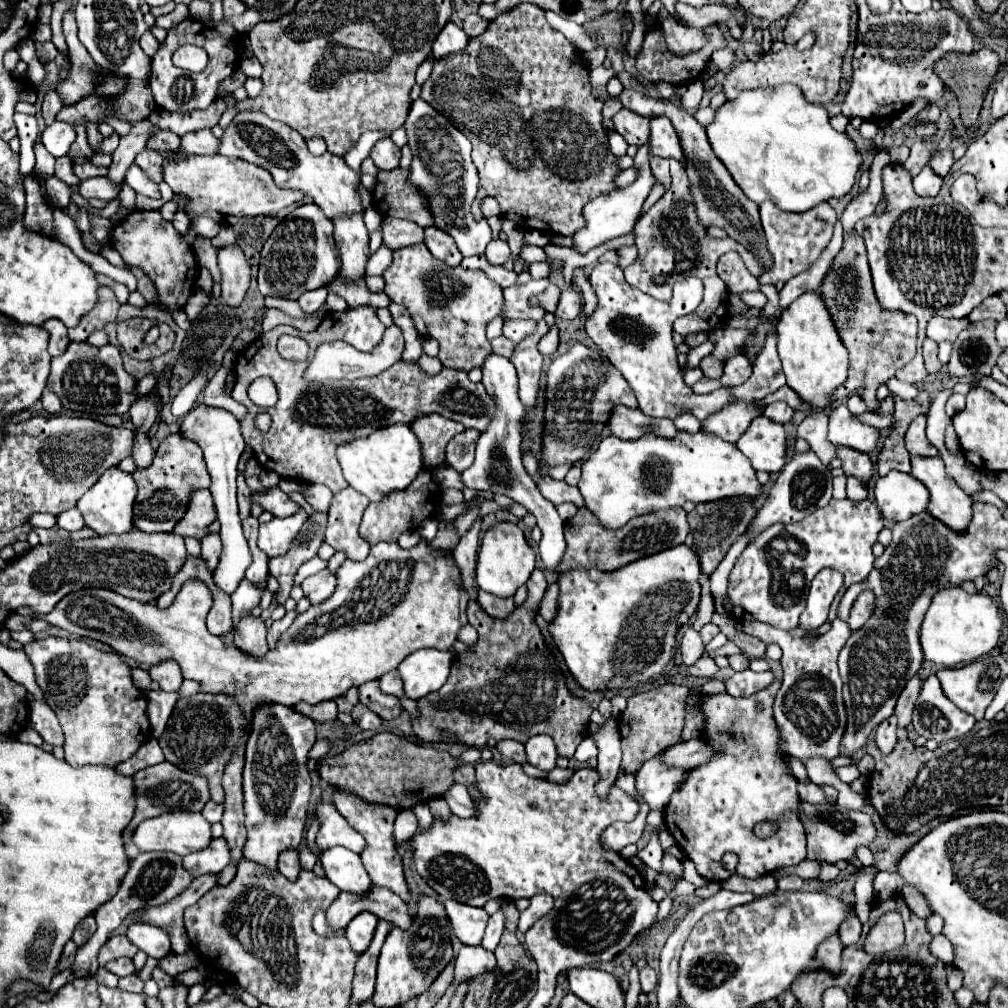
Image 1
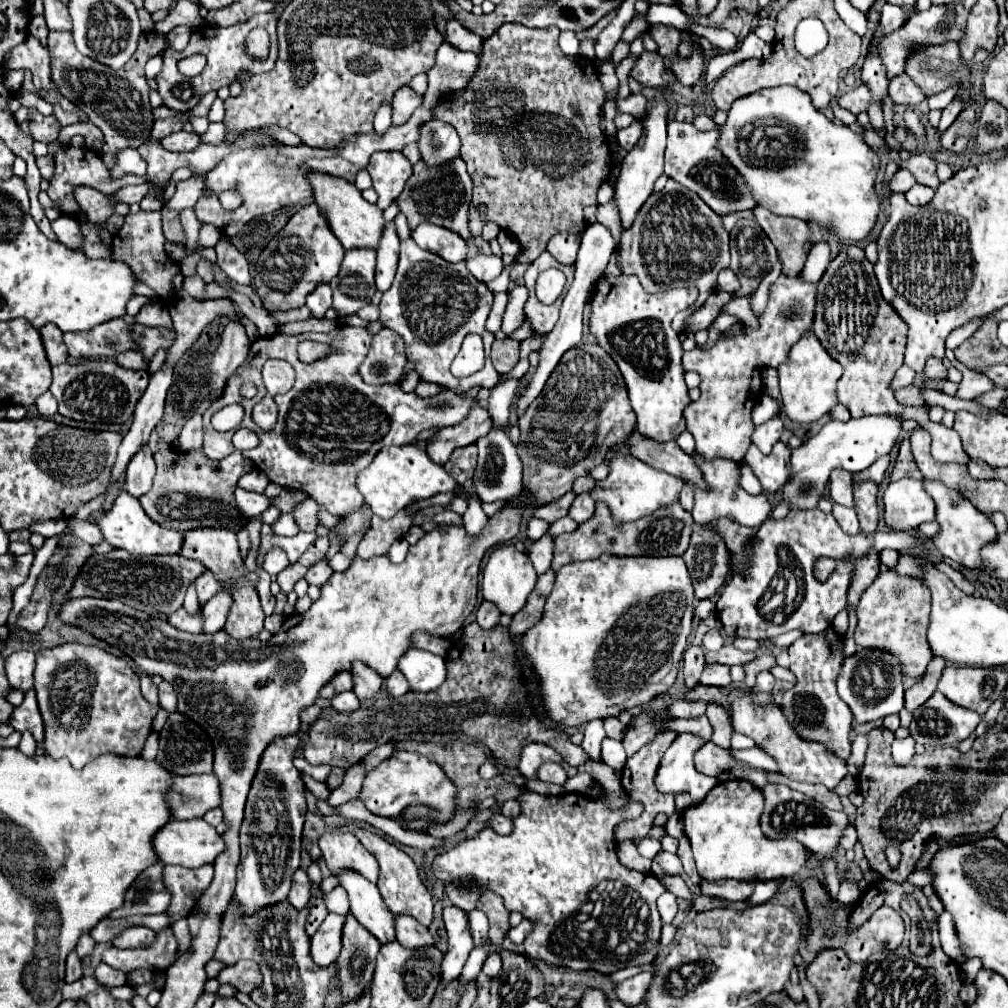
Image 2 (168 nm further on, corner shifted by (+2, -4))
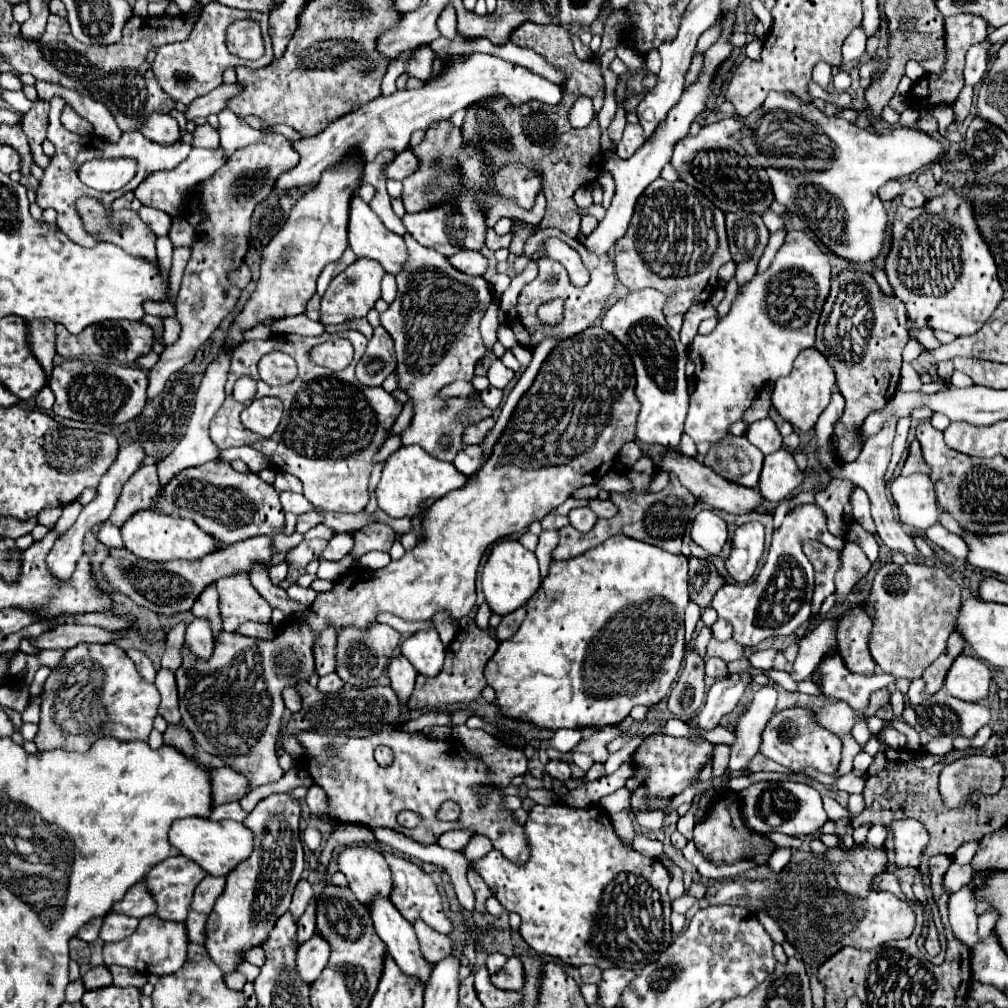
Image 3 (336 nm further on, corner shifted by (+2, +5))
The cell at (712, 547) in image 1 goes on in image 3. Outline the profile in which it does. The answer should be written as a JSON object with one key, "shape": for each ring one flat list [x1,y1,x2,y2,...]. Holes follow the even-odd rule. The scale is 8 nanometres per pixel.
{"shape":[[690,558,690,600,700,608,706,608,716,594,716,590,724,584,722,576,716,572,714,564,698,558]]}

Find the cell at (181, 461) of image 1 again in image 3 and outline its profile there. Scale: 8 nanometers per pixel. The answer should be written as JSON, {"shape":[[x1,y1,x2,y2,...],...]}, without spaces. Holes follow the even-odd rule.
{"shape":[[216,460,202,468,180,472,166,492,162,492,162,512,194,520,204,532,226,546,260,534,280,534,284,530,284,510,276,490,256,474,236,472,228,462]]}

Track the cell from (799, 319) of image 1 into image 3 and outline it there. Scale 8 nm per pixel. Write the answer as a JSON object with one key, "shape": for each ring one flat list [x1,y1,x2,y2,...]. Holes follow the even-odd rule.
{"shape":[[808,348,800,352,798,358,794,360,792,372,786,378,776,380,772,394,772,408,800,432,810,432,816,426,820,414,828,408,834,384,836,378,828,360,816,348]]}

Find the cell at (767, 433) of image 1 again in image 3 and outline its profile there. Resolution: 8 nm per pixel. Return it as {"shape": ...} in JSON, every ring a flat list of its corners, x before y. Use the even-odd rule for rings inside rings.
{"shape":[[778,450,764,458,758,490,770,502,782,502,790,498,804,482,802,470,796,466,788,450]]}

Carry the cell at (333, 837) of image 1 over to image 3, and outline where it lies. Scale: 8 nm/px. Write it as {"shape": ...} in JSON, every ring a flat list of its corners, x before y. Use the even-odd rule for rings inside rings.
{"shape":[[348,846,344,852,340,852,338,866,340,866,340,872,348,878,350,890,354,892,358,902,364,904,366,908,370,908,372,902,378,896,382,896,382,898,390,896,390,892,392,892,392,874,390,874,390,868,388,868,384,856,376,848,372,848,372,846]]}

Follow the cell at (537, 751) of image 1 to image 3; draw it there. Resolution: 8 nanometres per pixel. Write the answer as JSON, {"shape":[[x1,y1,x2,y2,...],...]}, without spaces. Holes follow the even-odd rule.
{"shape":[[550,760,550,762,546,764,546,774,552,776,552,778,556,778,556,780,562,780,562,782,570,780,570,776,572,776,570,766,568,766,568,762,564,762,564,760]]}

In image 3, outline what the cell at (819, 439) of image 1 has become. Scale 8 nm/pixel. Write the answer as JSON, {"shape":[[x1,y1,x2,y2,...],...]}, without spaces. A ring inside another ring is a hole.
{"shape":[[856,488,852,492,852,498,850,498,850,504,854,506,854,520,870,534,876,534,876,526,874,526,874,520,870,516,870,500,868,500,868,494,862,490,862,488]]}

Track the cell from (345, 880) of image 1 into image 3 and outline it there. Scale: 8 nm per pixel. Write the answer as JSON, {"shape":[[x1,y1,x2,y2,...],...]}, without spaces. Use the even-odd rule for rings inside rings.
{"shape":[[378,898,370,908,370,916,378,936,386,944,388,954,394,958,398,968,406,976,416,978,420,986,426,986,432,974,432,964,424,960,412,924,400,916,388,898]]}

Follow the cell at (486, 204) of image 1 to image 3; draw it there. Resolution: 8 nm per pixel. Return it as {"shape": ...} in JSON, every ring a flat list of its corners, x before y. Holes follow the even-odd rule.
{"shape":[[490,228,490,230,488,230,488,234,486,234,486,246,488,246,492,252,496,252,498,248,508,248,508,246,510,246,510,242,512,242,512,234,498,236,492,228]]}

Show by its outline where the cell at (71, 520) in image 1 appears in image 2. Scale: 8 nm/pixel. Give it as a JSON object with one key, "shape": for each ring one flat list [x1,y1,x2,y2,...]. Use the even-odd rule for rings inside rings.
{"shape":[[68,519,68,529,74,537,90,543,90,545,96,545,96,543,102,543,102,533,98,533,98,527,90,521,84,521,84,519]]}

